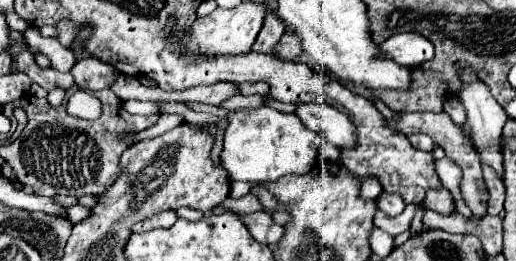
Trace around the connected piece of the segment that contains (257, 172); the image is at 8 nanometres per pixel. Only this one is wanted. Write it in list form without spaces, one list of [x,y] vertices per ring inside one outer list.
[[[187,102],[185,105],[195,112],[212,113],[228,121],[220,159],[232,181],[262,183],[276,181],[284,175],[306,175],[318,161],[318,151],[324,143],[322,137],[304,127],[302,121],[292,113],[280,113],[272,107],[228,111],[224,107],[198,102]]]

